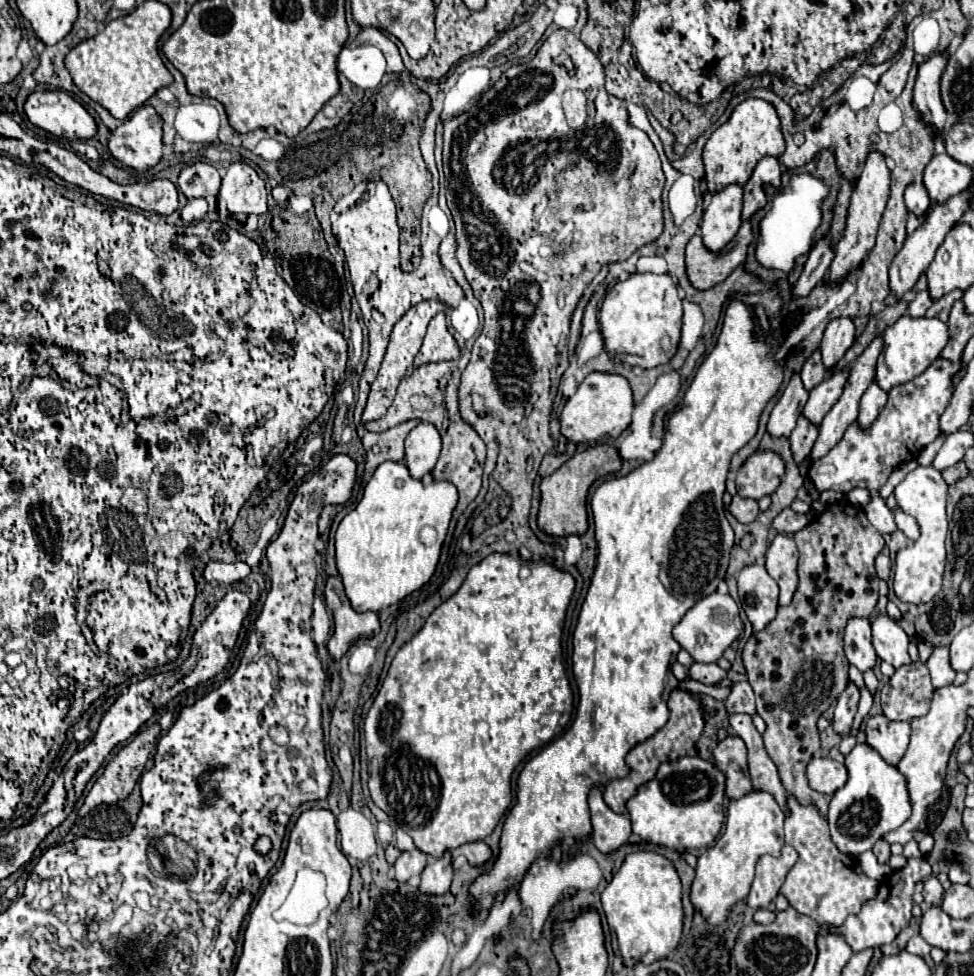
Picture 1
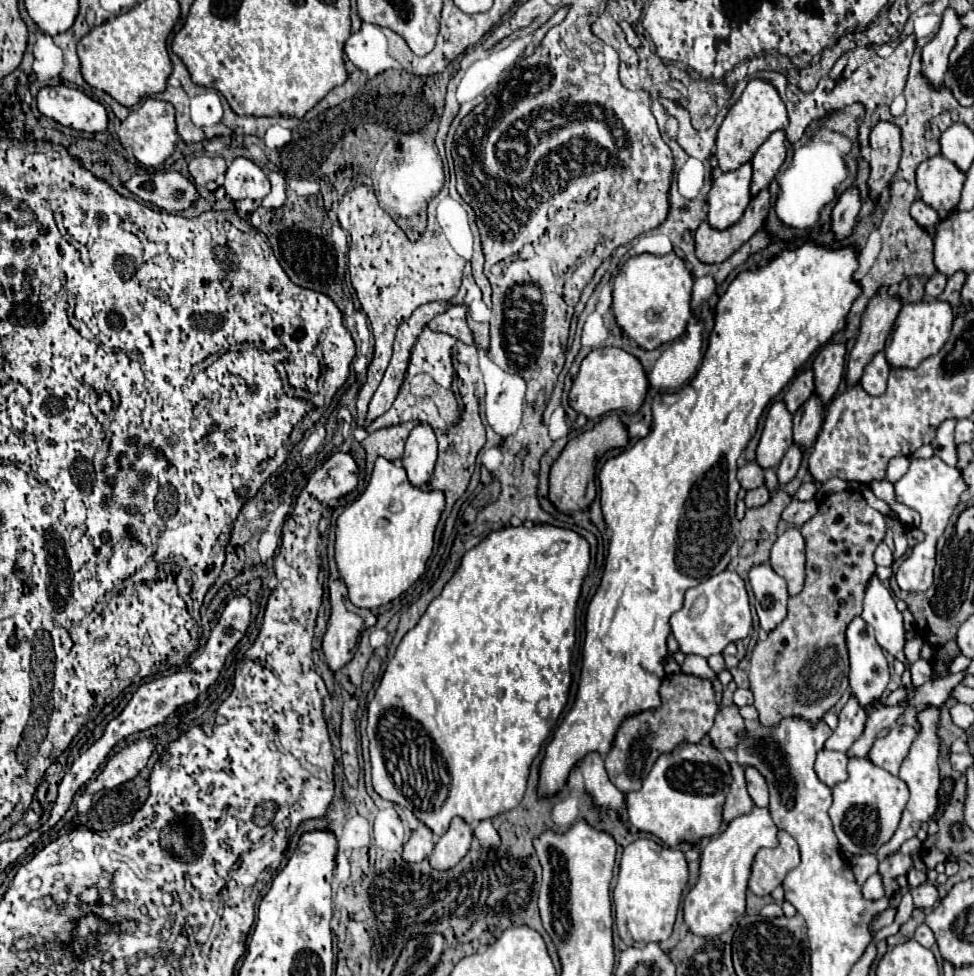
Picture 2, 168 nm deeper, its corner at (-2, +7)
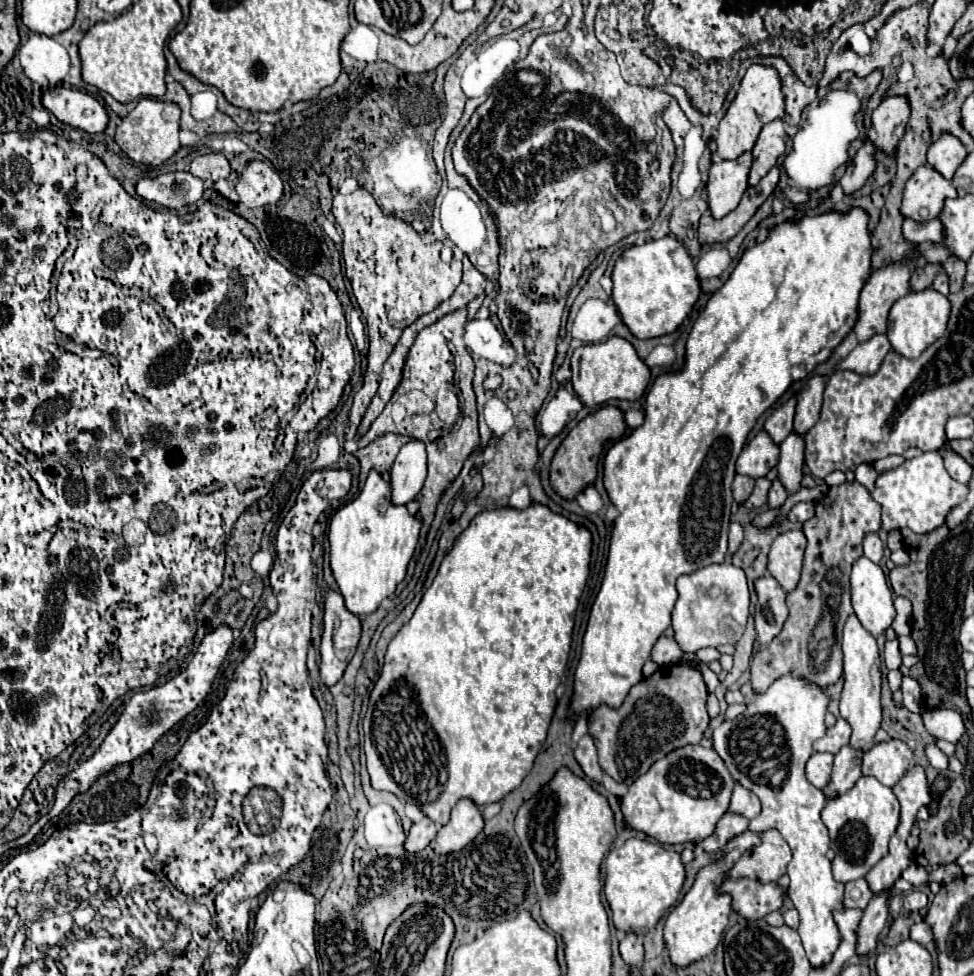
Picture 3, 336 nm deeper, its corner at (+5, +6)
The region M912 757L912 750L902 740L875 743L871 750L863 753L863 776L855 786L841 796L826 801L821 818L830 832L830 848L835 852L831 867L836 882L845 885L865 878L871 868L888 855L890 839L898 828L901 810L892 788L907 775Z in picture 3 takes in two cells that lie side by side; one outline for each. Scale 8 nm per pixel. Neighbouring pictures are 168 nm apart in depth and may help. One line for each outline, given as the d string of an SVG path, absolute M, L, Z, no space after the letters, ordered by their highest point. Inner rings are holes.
M890 739L875 743L863 753L861 774L872 776L884 786L895 787L907 775L912 765L912 750L902 740Z
M861 776L848 792L826 801L821 818L830 832L830 848L835 852L831 862L836 882L846 884L865 878L884 856L899 825L900 803L892 788L872 776Z

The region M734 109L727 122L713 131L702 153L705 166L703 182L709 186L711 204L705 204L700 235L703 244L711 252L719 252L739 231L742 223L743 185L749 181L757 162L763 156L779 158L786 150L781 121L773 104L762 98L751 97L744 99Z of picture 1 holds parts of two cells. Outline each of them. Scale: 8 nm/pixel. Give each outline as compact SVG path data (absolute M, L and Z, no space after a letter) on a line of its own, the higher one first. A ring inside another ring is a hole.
M751 97L744 99L734 109L727 122L713 131L702 153L705 166L703 182L709 186L709 195L731 184L743 186L763 156L779 158L786 150L781 121L773 104L762 98Z
M731 184L725 186L723 190L710 194L711 204L709 206L705 204L704 213L702 215L702 221L700 224L701 236L703 244L711 252L719 252L723 249L728 242L731 241L742 223L742 200L743 200L743 186L739 184Z

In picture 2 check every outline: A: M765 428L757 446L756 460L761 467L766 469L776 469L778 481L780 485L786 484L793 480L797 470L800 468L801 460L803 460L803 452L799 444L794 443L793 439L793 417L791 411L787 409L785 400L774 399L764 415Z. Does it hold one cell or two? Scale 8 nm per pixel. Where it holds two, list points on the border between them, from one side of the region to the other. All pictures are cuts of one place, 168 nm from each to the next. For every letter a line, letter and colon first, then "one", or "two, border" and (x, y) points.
A: two, border (793, 441), (786, 448), (776, 468)

